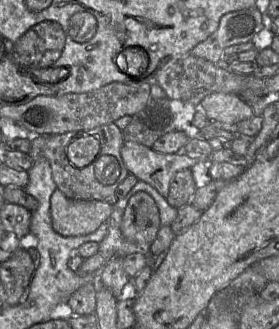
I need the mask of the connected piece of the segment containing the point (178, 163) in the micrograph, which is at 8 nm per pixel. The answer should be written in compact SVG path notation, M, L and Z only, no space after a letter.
M134 142L124 143L121 157L130 174L153 186L164 197L167 197L171 180L178 171L206 164L206 159L201 157L183 152L164 154Z

